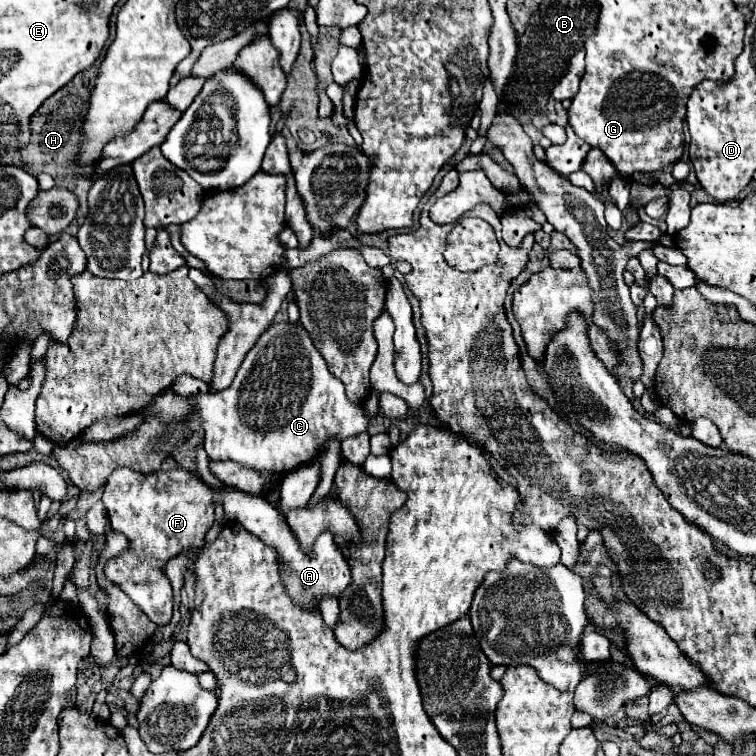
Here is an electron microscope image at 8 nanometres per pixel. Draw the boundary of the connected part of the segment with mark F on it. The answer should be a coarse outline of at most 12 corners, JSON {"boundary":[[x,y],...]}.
{"boundary":[[117,468],[101,500],[131,540],[105,574],[157,626],[161,568],[203,548],[215,500],[187,468]]}

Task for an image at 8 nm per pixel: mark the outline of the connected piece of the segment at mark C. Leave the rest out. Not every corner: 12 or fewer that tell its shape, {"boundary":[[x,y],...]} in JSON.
{"boundary":[[271,324],[227,390],[165,390],[211,460],[285,474],[365,432],[305,328]]}

